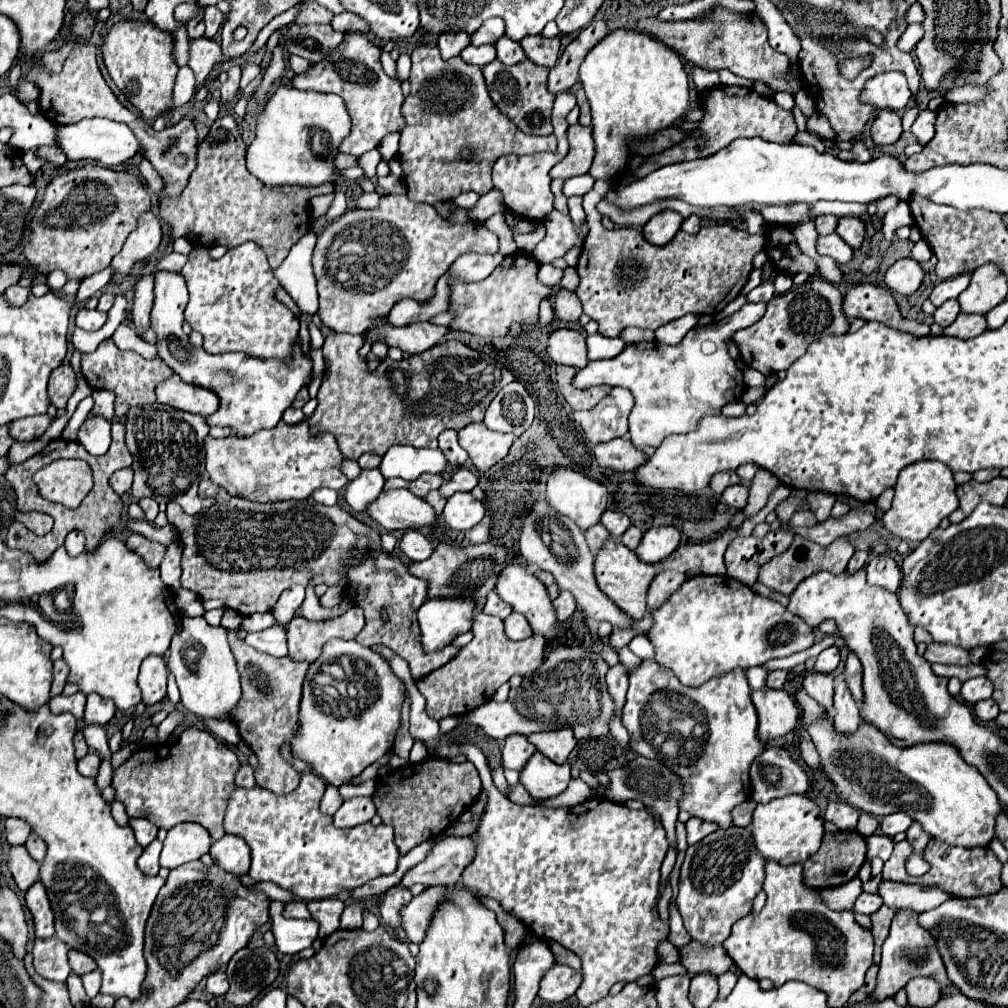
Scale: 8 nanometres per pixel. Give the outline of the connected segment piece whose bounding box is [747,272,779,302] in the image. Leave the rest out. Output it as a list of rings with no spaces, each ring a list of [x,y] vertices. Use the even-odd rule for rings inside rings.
[[[773,272],[769,280],[765,280],[765,282],[759,284],[755,290],[751,290],[751,292],[747,294],[747,300],[749,300],[749,302],[769,302],[769,300],[773,300],[773,298],[777,296],[777,290],[775,290],[775,286],[773,286],[773,280],[775,280],[777,274],[779,274],[779,272]]]

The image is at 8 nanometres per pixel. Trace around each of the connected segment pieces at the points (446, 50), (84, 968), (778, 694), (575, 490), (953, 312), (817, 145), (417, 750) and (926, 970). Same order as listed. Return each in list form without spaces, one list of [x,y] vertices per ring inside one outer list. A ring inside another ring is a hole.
[[[447,32],[447,34],[441,34],[439,38],[439,50],[441,50],[441,58],[443,60],[449,60],[453,56],[459,56],[459,52],[471,44],[469,42],[469,34],[467,32]]]
[[[79,950],[69,952],[69,964],[71,964],[71,972],[75,972],[79,976],[83,976],[83,974],[97,968],[97,964],[91,960],[91,956],[87,956],[87,954],[79,952]]]
[[[761,688],[751,694],[757,708],[757,736],[761,742],[791,732],[799,722],[799,708],[785,690]]]
[[[561,466],[561,468],[553,468],[549,472],[549,478],[547,478],[547,498],[549,498],[551,506],[559,514],[569,516],[581,530],[587,530],[593,524],[597,524],[601,520],[601,514],[605,512],[607,488],[603,484],[599,484],[595,478],[587,476],[587,474],[581,474],[577,470],[569,470],[569,468]]]
[[[947,300],[945,304],[941,304],[937,310],[935,310],[935,314],[933,314],[933,318],[935,318],[935,322],[939,324],[939,326],[949,326],[949,324],[953,324],[955,322],[955,318],[959,316],[959,302],[957,300]]]
[[[797,132],[795,142],[797,142],[797,144],[813,146],[817,152],[825,152],[825,144],[823,144],[823,140],[821,140],[819,136],[815,136],[815,134],[809,134],[809,132]]]
[[[417,740],[415,744],[413,744],[413,750],[411,750],[411,762],[413,764],[417,764],[417,762],[423,762],[423,760],[427,760],[427,756],[429,756],[429,752],[427,752],[427,748],[423,746],[423,742],[421,740]]]
[[[899,910],[893,924],[891,924],[891,932],[889,932],[889,938],[883,942],[883,958],[881,958],[881,964],[879,964],[879,974],[877,974],[877,986],[875,990],[869,994],[875,1002],[879,1000],[885,1000],[885,998],[893,998],[901,988],[905,988],[905,984],[915,978],[915,976],[931,976],[935,980],[939,980],[939,986],[941,986],[941,996],[945,994],[945,988],[951,986],[951,982],[947,980],[947,974],[945,974],[945,968],[943,968],[943,960],[935,948],[935,940],[933,936],[927,932],[927,928],[923,928],[919,922],[917,922],[917,912],[911,912],[911,910]],[[911,950],[927,950],[927,956],[925,960],[911,960],[907,954]]]

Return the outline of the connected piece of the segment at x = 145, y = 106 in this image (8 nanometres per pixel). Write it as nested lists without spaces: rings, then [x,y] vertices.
[[[121,20],[105,36],[101,46],[101,56],[109,76],[117,88],[127,96],[127,100],[143,114],[145,120],[155,120],[167,108],[173,108],[173,86],[177,76],[177,64],[171,56],[173,36],[159,30],[151,22],[141,20]]]

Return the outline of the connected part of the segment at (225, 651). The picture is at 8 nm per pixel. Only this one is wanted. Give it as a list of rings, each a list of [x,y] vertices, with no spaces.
[[[185,616],[183,622],[177,622],[177,630],[175,636],[171,638],[169,650],[171,656],[167,660],[167,668],[177,680],[181,704],[197,716],[229,720],[229,712],[241,698],[241,688],[235,656],[227,642],[227,630],[222,626],[209,626],[205,618]]]

